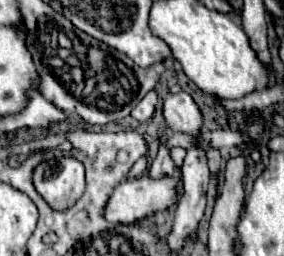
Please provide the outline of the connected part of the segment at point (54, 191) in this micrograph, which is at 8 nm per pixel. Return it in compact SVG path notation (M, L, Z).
M50 159L36 167L34 187L56 211L70 209L84 193L84 165L78 159Z

